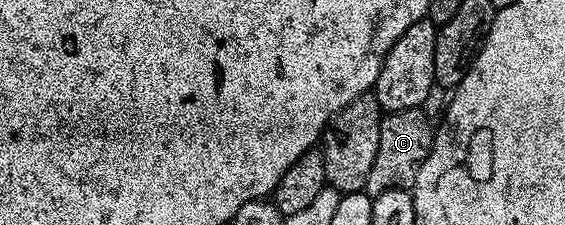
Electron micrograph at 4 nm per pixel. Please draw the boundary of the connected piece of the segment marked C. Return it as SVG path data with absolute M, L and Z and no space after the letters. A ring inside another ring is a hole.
M413 107L403 111L391 111L380 125L380 149L376 149L376 161L372 161L372 173L368 173L368 181L364 188L367 195L373 197L391 191L397 187L413 188L416 173L420 173L420 165L428 157L434 144L435 124L425 115L425 110Z

